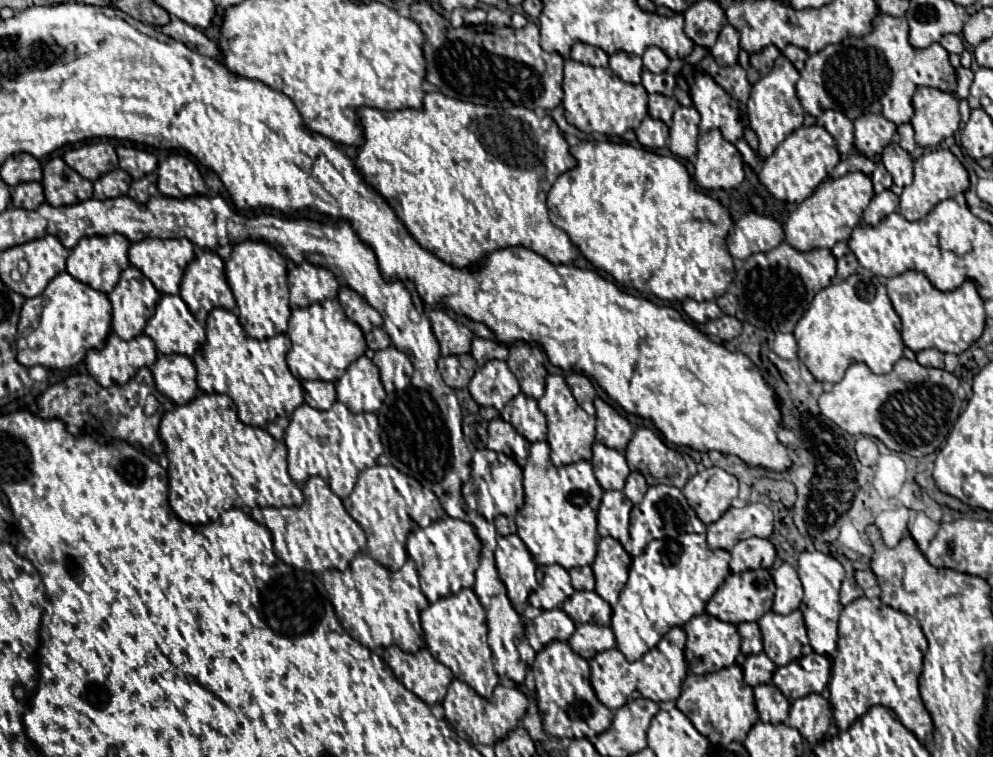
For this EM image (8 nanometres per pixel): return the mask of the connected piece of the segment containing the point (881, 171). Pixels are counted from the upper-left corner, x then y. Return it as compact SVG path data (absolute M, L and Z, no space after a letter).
M878 163L876 171L872 173L872 183L875 194L884 191L884 189L890 189L890 185L892 185L892 177L888 171L882 167L882 163Z

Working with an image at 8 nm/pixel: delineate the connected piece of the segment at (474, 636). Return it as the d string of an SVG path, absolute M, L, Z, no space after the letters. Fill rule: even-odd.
M462 589L456 595L442 597L432 603L428 609L422 611L422 629L426 635L426 645L434 659L444 663L452 669L456 679L468 683L480 697L490 699L494 687L498 685L500 677L494 671L492 651L486 641L488 625L486 625L486 611L472 589Z

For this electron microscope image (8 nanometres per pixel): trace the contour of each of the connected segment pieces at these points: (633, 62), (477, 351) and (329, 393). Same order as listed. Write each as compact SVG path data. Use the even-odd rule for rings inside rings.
M616 51L608 59L608 67L628 83L640 83L640 73L642 73L642 59L638 55L626 53L626 51Z
M474 337L474 341L472 341L472 357L476 359L478 367L486 365L492 359L506 361L508 359L508 347L502 345L502 343L498 343L498 341Z
M302 381L302 387L310 397L310 401L313 402L310 405L318 410L329 410L332 403L336 401L336 389L334 389L334 383L330 381Z

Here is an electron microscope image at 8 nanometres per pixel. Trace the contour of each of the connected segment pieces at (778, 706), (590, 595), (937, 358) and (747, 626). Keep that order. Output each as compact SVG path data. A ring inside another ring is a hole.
M758 685L754 687L756 697L756 709L760 713L760 719L766 723L784 723L790 701L778 691L776 685Z
M576 591L563 603L563 610L575 623L610 625L612 609L596 591Z
M924 349L916 353L916 361L924 367L944 367L944 355L938 349Z
M740 623L738 633L742 637L742 653L754 655L762 651L762 635L758 623Z

